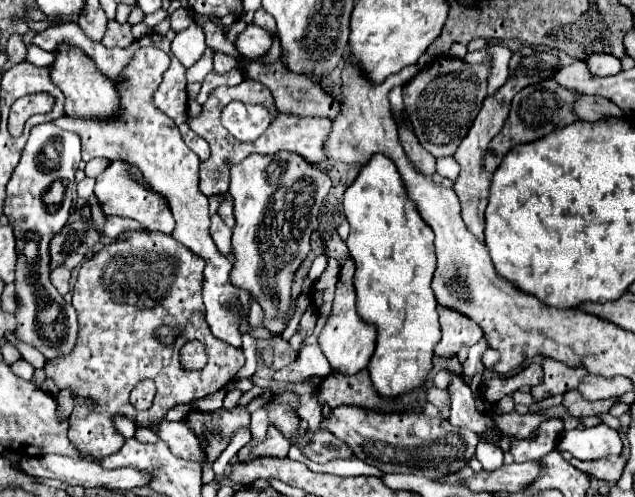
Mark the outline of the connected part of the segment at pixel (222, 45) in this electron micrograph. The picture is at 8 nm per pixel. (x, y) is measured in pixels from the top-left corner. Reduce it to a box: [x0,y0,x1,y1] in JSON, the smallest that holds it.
[194,17,238,57]

